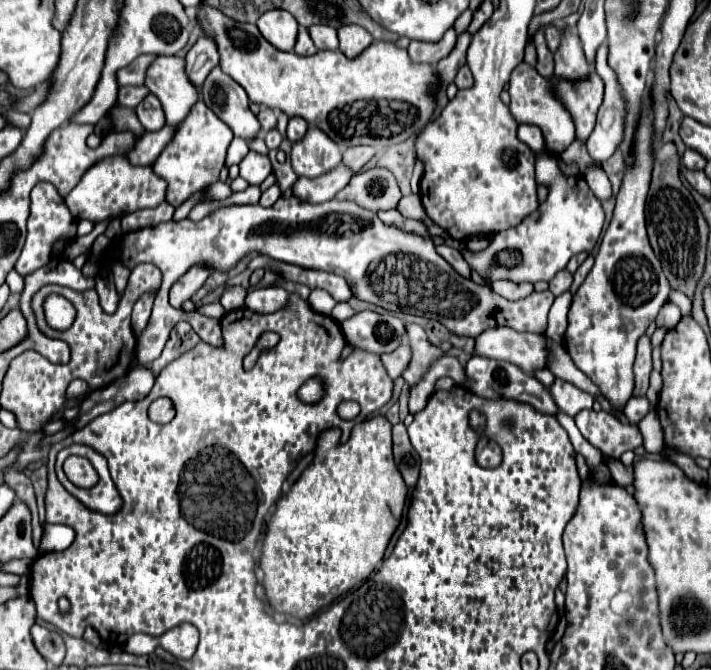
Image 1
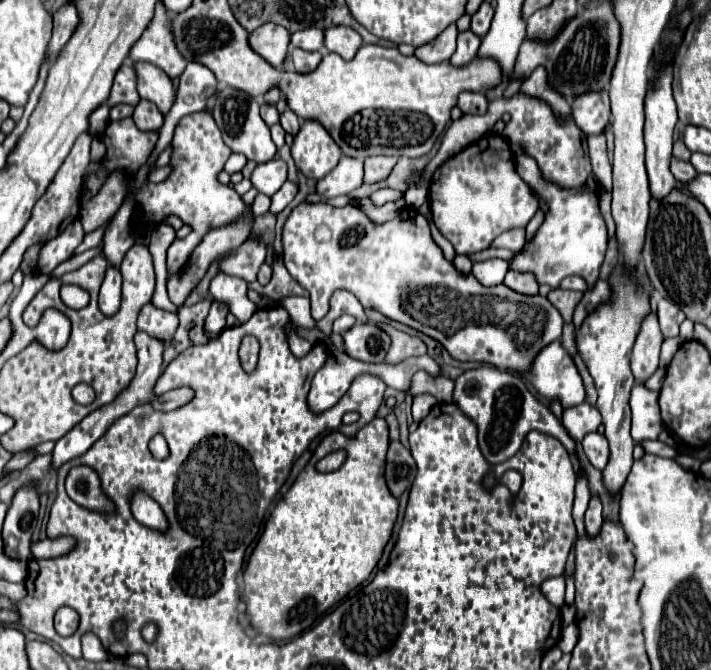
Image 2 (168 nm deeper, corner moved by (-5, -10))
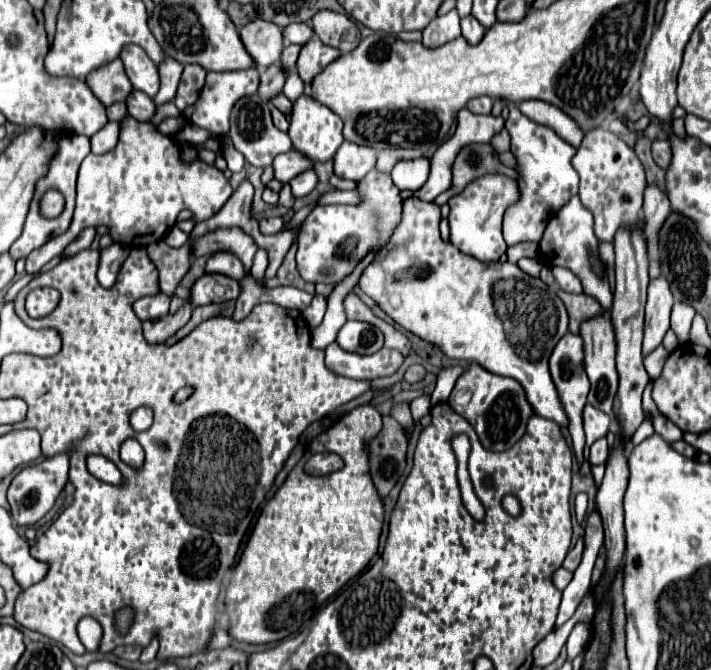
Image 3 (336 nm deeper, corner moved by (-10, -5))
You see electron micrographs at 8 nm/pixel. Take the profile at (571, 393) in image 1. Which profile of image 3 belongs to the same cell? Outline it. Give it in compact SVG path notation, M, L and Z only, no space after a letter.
M589 403L585 405L583 411L583 427L585 427L585 435L587 435L587 445L591 445L593 441L597 441L599 437L605 437L609 431L611 419L607 413L591 407Z

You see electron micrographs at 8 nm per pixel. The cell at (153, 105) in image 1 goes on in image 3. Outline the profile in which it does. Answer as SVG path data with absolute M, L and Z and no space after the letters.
M133 91L127 97L127 107L129 107L129 115L135 117L137 121L151 121L157 111L155 101L151 97L143 95L143 91Z

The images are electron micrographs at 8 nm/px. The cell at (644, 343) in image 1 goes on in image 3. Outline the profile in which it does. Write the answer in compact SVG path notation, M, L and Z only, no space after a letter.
M659 277L649 283L647 307L645 307L645 337L643 337L643 357L655 351L665 333L669 331L669 313L673 307L673 295L669 291L669 283Z

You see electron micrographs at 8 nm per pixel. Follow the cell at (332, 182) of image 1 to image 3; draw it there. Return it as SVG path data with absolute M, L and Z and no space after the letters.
M345 141L333 159L333 171L341 179L361 181L375 167L375 149Z

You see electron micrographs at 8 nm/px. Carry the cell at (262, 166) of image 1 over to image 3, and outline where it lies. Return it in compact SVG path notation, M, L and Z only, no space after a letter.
M287 151L273 161L273 173L277 181L289 183L289 179L293 179L295 175L311 169L311 165L313 161L305 159L305 155L301 155L299 151Z

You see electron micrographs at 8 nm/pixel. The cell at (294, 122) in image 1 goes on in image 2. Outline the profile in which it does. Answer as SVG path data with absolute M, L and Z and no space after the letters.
M284 110L284 112L280 114L280 126L282 126L288 134L294 134L294 132L298 132L298 128L300 128L300 120L298 120L298 116L296 116L292 110Z

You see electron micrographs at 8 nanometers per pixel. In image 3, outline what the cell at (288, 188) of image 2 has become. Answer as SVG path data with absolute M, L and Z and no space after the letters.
M307 169L307 171L299 173L295 179L291 179L289 185L291 185L293 197L305 197L305 195L309 195L315 189L317 175L315 175L313 169Z

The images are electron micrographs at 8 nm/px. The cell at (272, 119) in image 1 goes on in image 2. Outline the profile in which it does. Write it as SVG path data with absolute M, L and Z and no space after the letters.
M260 104L260 116L266 124L276 124L278 122L278 110L274 104Z

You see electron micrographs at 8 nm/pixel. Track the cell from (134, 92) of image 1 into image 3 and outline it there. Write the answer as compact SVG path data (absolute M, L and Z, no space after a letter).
M113 103L107 107L107 117L109 121L121 121L127 115L127 105L125 103Z

